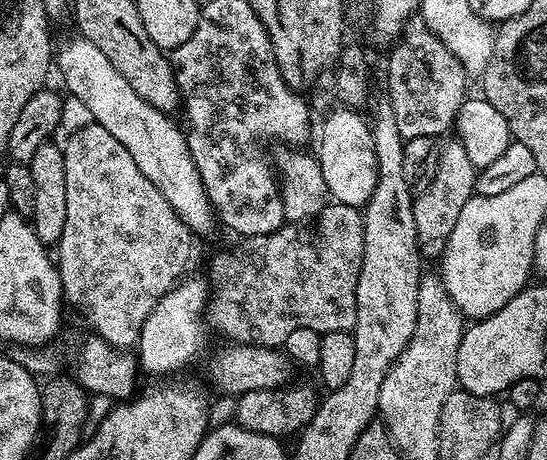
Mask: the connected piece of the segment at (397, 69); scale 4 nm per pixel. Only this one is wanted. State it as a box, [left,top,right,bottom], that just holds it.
[386,17,468,141]

